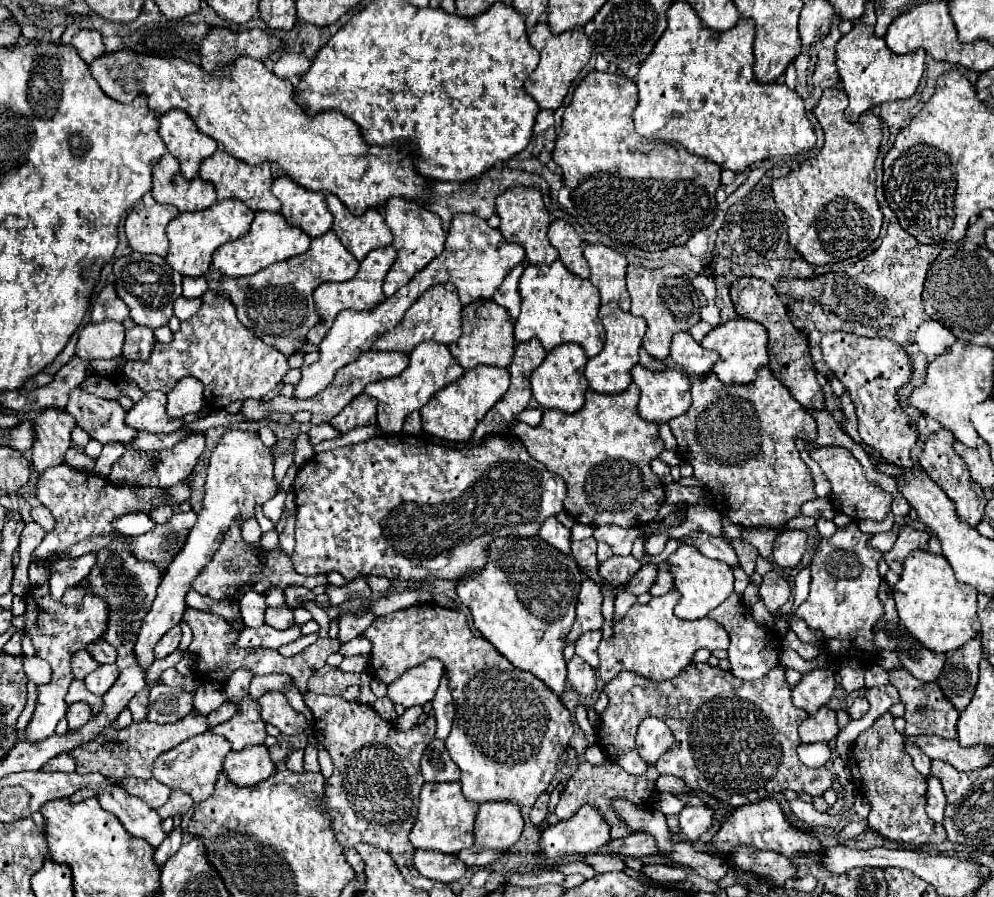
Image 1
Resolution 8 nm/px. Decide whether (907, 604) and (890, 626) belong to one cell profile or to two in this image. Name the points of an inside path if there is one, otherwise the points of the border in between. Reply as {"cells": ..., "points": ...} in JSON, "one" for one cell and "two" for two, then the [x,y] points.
{"cells":"two","points":[[892,589],[898,616],[902,624],[908,629],[908,632],[928,650],[947,654]]}

